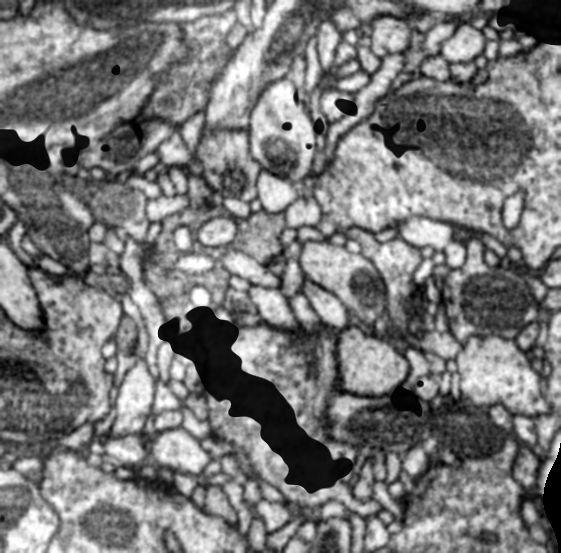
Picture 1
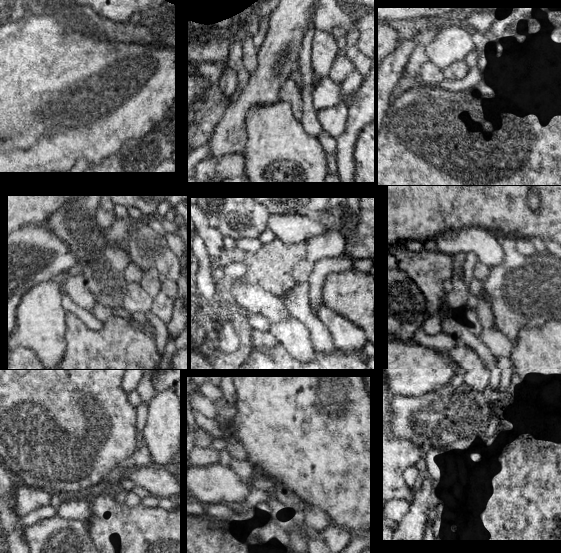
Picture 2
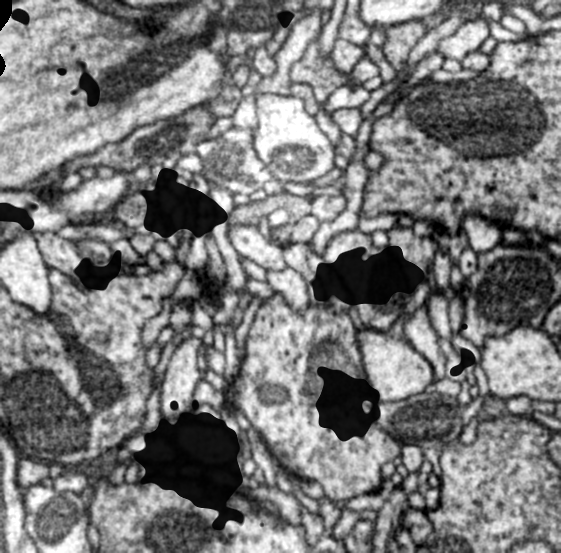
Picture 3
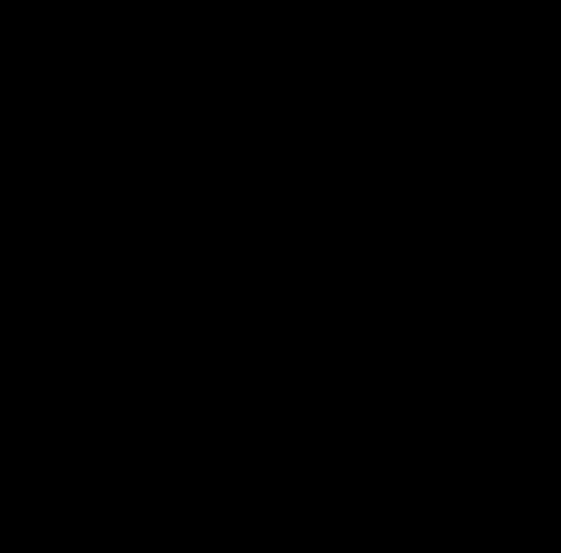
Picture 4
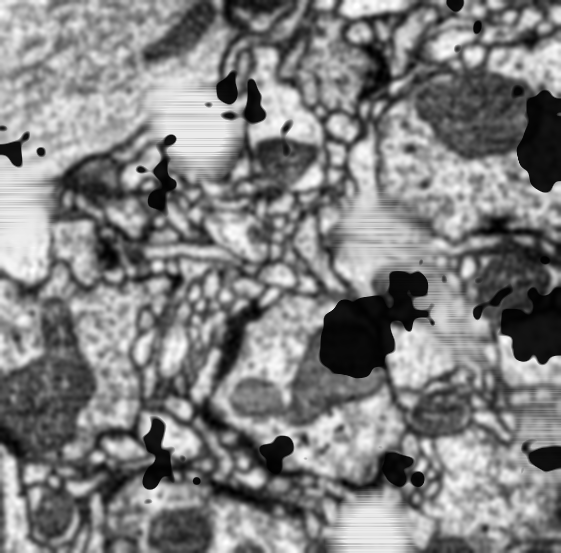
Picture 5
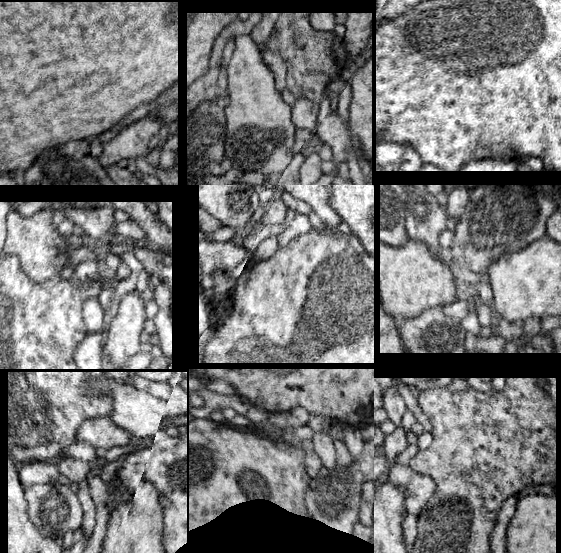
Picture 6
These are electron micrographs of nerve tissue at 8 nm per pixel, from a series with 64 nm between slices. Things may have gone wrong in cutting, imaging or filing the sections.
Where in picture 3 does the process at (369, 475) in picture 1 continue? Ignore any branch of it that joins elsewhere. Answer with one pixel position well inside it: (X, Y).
(386, 524)

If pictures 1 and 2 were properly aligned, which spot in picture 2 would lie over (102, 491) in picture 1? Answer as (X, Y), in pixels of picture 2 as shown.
(150, 529)

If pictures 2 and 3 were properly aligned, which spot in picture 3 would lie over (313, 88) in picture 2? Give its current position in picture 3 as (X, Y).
(330, 90)

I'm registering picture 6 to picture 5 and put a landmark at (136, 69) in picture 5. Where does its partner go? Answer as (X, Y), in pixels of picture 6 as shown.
(117, 60)

